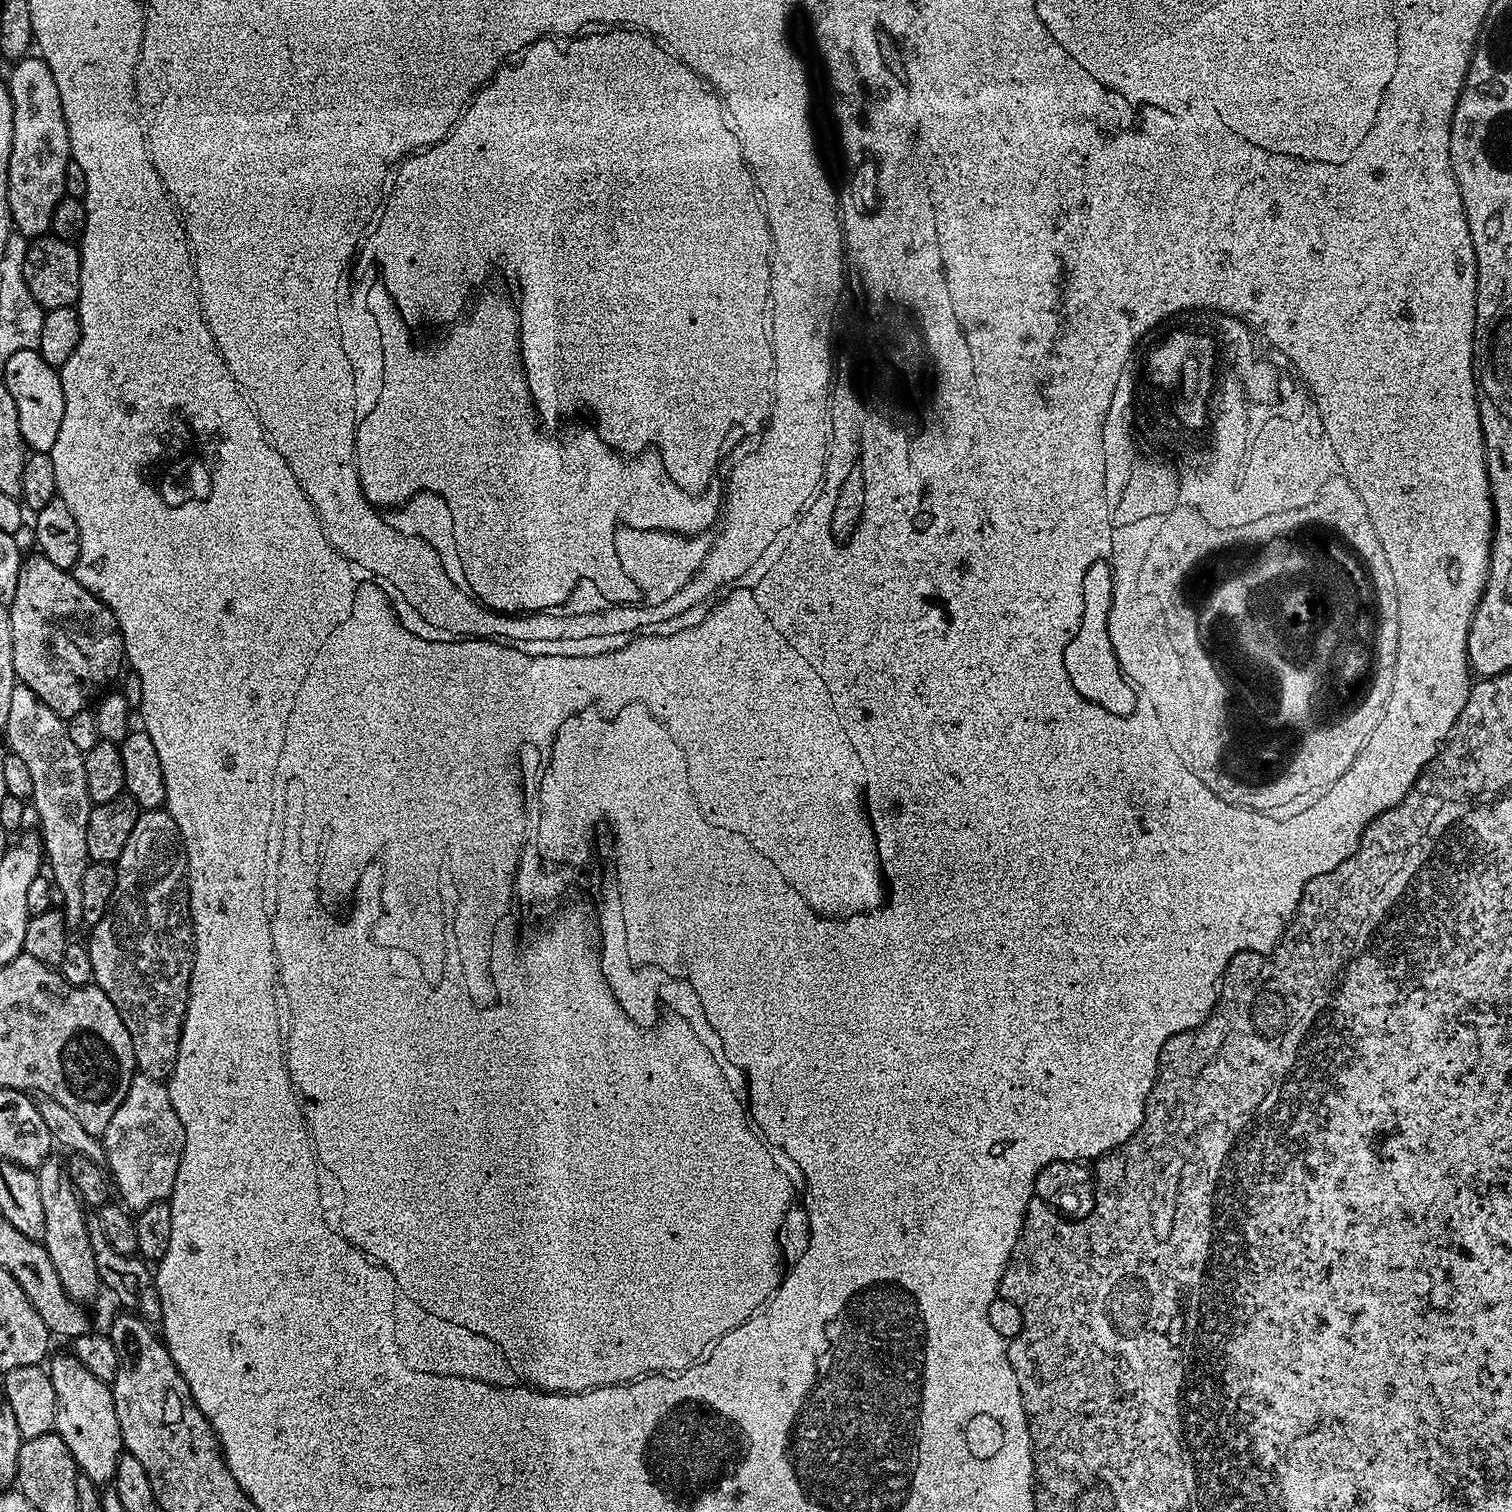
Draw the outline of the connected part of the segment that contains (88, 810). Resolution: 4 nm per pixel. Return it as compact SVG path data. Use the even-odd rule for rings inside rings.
M17 683L14 694L10 694L10 718L6 729L8 744L11 755L22 758L26 762L26 767L30 770L30 779L34 782L34 790L30 797L30 804L36 807L36 816L40 819L40 829L38 835L40 842L44 846L44 859L47 871L50 873L54 885L62 892L63 902L61 911L64 914L64 921L68 923L69 929L76 930L84 924L82 918L82 877L86 875L86 870L90 863L88 851L86 850L86 826L92 813L92 800L88 797L86 790L86 766L84 765L84 753L74 746L74 741L70 739L67 723L46 702L34 694L26 685Z

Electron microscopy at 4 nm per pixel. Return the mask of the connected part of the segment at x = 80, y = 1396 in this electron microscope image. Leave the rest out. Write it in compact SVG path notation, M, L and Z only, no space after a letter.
M51 1357L52 1368L47 1369L48 1377L54 1386L56 1399L56 1427L54 1431L66 1442L74 1458L79 1475L104 1486L116 1474L118 1458L125 1451L124 1439L120 1433L118 1414L114 1410L114 1398L109 1384L94 1378L76 1357Z

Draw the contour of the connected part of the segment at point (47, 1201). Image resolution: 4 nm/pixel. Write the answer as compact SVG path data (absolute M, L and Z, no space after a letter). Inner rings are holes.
M49 1154L40 1163L40 1167L35 1169L46 1217L42 1243L46 1254L50 1254L50 1262L54 1266L54 1274L58 1274L58 1282L62 1282L62 1290L66 1290L69 1298L76 1303L87 1305L88 1300L102 1292L98 1266L94 1266L94 1250L90 1246L90 1221L84 1217L85 1205L68 1177L65 1157L56 1155Z

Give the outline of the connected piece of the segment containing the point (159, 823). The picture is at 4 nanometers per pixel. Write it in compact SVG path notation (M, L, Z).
M144 810L134 822L134 830L130 830L130 838L126 838L126 846L122 846L122 854L116 859L116 885L112 891L112 900L108 909L102 914L102 918L91 925L92 937L86 940L86 947L90 958L90 966L93 967L92 979L97 986L114 1002L114 1010L122 1018L126 1030L130 1030L130 1042L134 1046L134 1058L139 1075L149 1076L161 1082L167 1081L168 1076L174 1070L174 1062L178 1058L178 1046L182 1026L190 1012L188 1002L188 987L192 977L192 957L194 955L194 941L192 938L192 914L188 911L188 859L184 853L184 839L180 837L178 826L174 818L167 810Z

